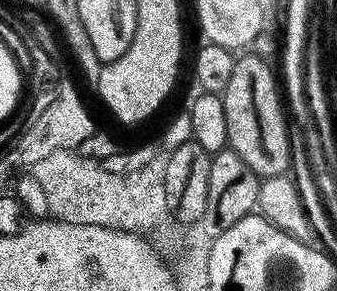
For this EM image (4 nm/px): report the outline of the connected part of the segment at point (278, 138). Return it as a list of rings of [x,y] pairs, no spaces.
[[[253,53],[241,54],[234,62],[231,82],[221,94],[227,120],[227,144],[260,179],[286,173],[290,163],[286,113],[279,84],[277,87],[269,66],[267,60]]]

